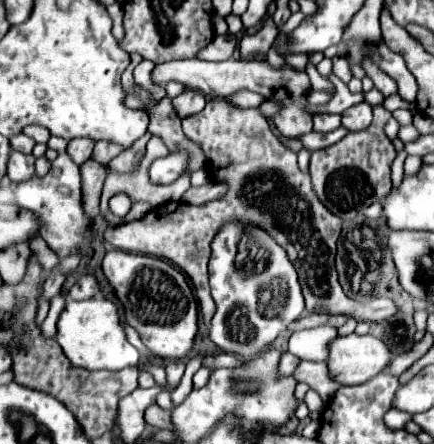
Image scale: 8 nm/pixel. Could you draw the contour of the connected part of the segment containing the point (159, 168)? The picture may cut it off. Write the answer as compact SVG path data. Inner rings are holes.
M174 151L174 153L168 153L166 157L156 159L150 165L150 181L156 185L170 185L186 171L188 171L188 153Z

